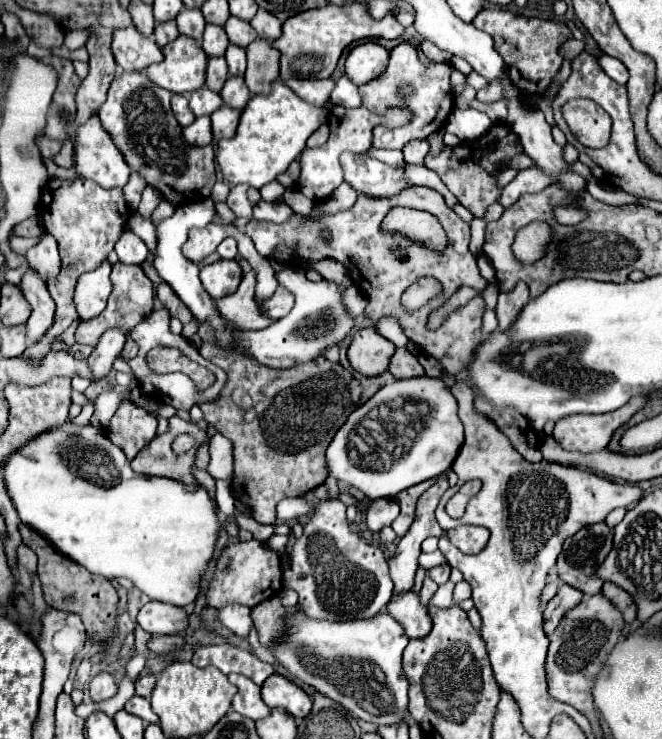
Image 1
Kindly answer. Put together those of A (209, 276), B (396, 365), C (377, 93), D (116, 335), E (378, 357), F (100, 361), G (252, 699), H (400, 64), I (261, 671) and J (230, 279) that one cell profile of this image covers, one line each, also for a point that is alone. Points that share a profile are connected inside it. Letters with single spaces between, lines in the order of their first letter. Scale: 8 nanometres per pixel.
A J
B
C H
D F
E
G
I

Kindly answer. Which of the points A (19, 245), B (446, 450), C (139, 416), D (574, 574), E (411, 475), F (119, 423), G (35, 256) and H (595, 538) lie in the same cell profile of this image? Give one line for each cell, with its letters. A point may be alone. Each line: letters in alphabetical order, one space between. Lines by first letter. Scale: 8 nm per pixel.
A
B E
C F
D H
G

